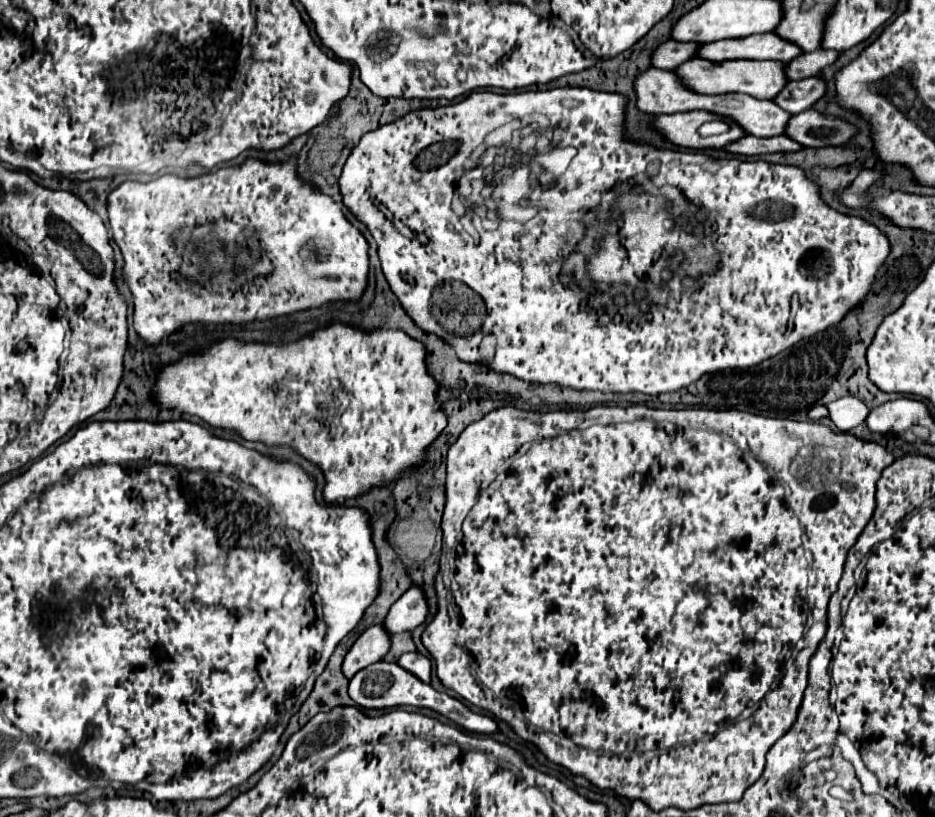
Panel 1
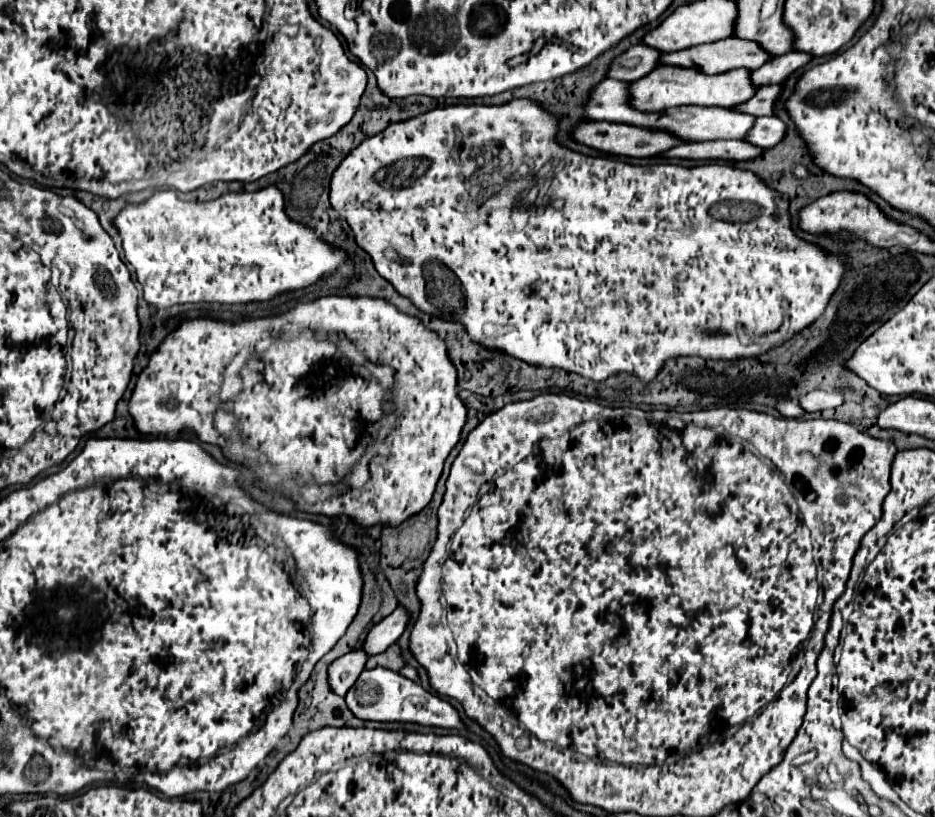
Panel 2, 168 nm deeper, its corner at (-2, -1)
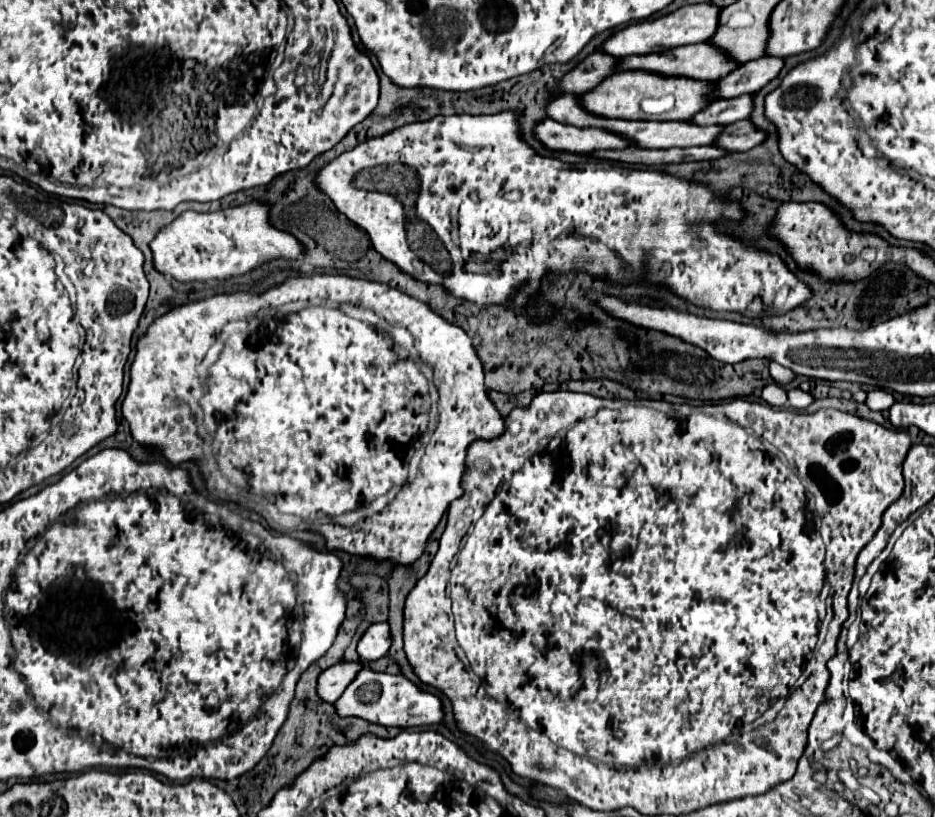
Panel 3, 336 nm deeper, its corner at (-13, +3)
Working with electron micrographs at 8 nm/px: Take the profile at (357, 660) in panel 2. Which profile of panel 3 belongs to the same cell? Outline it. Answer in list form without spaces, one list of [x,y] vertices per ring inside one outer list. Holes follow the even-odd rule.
[[[345,661],[325,669],[317,681],[317,695],[327,703],[335,703],[335,699],[343,695],[347,683],[351,683],[351,679],[357,675],[359,669],[361,669],[359,663],[345,663]]]

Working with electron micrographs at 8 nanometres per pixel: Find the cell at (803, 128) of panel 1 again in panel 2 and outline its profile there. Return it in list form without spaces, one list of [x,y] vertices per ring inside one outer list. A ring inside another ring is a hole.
[[[758,117],[756,127],[752,127],[752,135],[746,141],[756,143],[762,149],[770,149],[778,145],[786,137],[786,123],[778,117]]]

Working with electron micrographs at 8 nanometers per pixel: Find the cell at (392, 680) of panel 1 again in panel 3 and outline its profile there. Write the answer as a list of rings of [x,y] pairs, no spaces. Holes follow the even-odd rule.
[[[361,669],[359,675],[349,683],[345,693],[335,701],[335,711],[339,717],[359,717],[369,723],[385,725],[385,727],[417,727],[417,725],[433,725],[441,723],[443,711],[439,699],[431,693],[423,693],[411,681],[403,679],[403,675],[375,673],[371,669]]]

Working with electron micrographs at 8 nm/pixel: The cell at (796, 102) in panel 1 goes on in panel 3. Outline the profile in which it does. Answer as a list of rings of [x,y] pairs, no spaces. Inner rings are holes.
[[[741,95],[739,99],[723,99],[709,103],[705,109],[697,111],[689,123],[693,125],[729,125],[741,119],[747,119],[747,111],[753,109],[751,95]]]

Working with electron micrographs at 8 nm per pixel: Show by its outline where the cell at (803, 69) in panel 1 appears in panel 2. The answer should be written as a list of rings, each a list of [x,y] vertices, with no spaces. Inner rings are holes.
[[[790,51],[790,53],[784,53],[780,57],[772,59],[772,63],[766,63],[764,67],[754,69],[752,79],[758,85],[784,83],[792,73],[796,73],[798,69],[802,69],[810,61],[812,61],[812,55],[808,55],[804,51]]]

